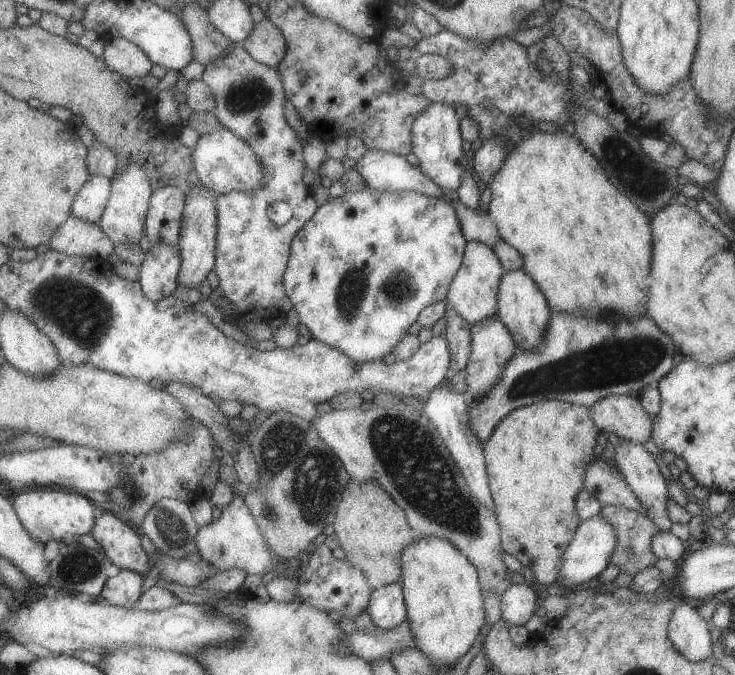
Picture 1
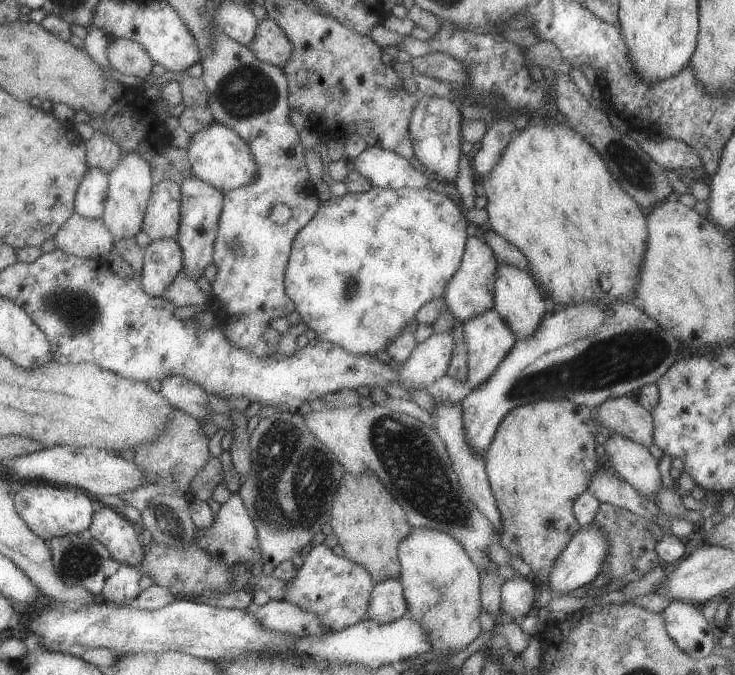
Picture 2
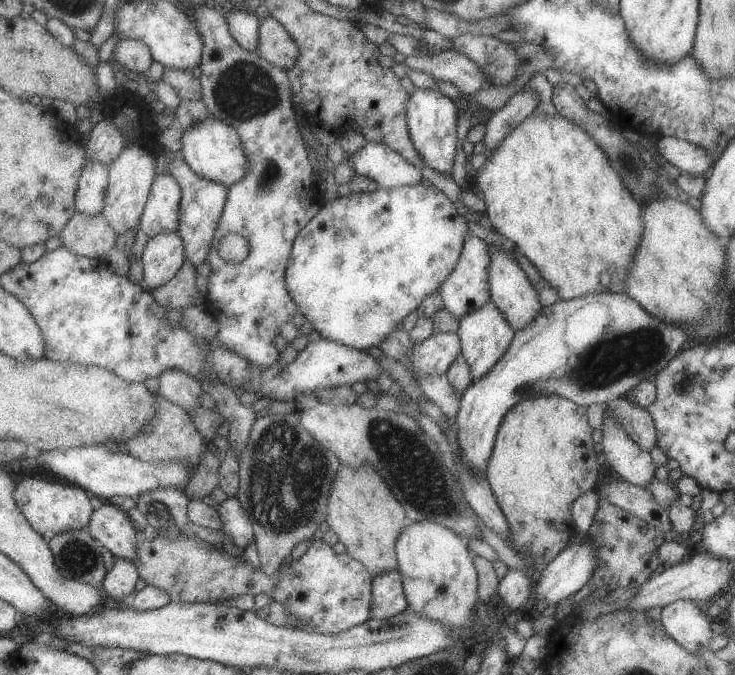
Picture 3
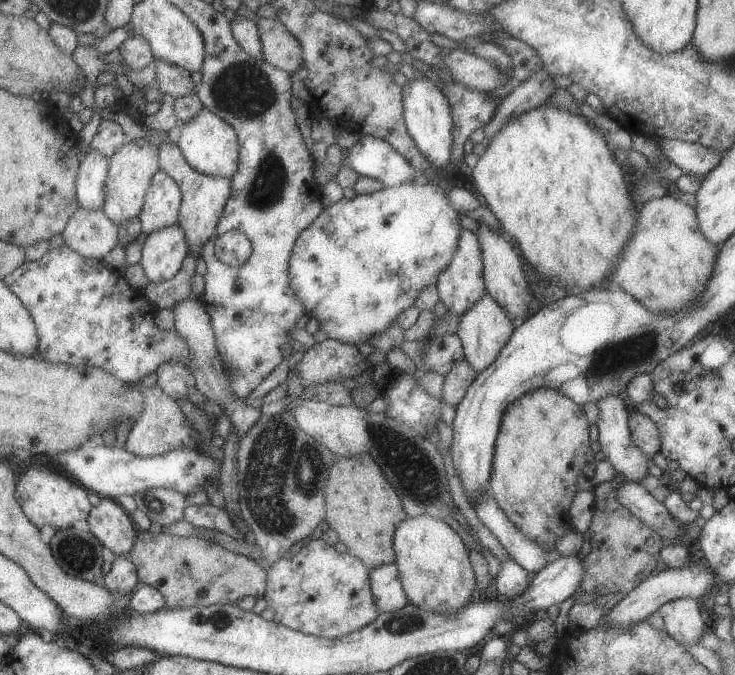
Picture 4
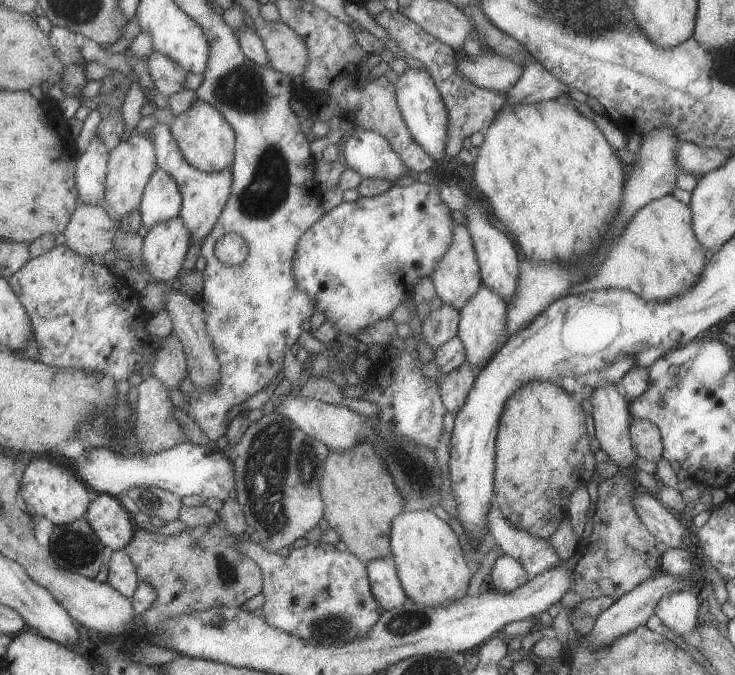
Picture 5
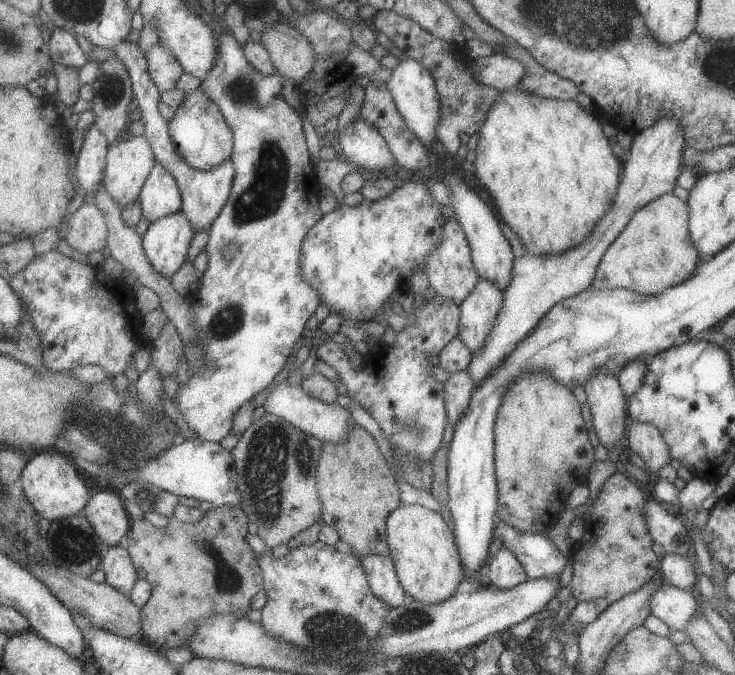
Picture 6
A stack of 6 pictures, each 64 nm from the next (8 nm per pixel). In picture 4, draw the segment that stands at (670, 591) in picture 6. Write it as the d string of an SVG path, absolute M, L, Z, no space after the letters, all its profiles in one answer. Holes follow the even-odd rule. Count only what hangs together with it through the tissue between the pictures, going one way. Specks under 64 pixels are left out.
M675 598L675 600L669 600L669 602L665 602L665 604L659 606L657 614L663 620L663 630L677 644L681 644L681 646L697 646L701 634L707 634L711 630L711 622L703 622L699 606L701 606L701 602L695 600L695 598Z

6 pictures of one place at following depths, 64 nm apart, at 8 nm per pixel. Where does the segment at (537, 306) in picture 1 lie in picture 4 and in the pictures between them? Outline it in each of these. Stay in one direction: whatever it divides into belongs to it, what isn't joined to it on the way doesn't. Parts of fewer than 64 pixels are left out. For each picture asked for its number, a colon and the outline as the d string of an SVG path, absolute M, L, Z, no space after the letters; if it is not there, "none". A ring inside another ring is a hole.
2: M497 262L497 270L493 276L493 304L493 310L509 326L515 340L531 336L531 332L535 332L537 324L541 322L541 316L549 310L545 304L545 296L541 288L535 286L535 282L531 280L531 274L525 268L513 268L511 264L503 262Z
3: M487 246L487 252L489 252L489 266L487 266L489 298L495 304L495 308L501 312L501 316L505 316L507 324L511 326L511 330L517 332L517 330L525 328L525 324L529 324L537 316L537 312L541 312L541 304L539 304L537 292L533 290L533 286L527 280L525 272L519 268L515 256L507 248Z
4: M479 224L477 230L473 232L475 238L477 238L477 244L479 244L479 252L481 252L481 262L483 262L483 284L485 284L485 292L497 300L497 304L505 310L509 322L513 322L515 326L521 324L523 320L529 318L527 314L527 304L531 302L531 290L529 290L529 282L521 270L523 266L523 260L519 256L519 252L515 250L513 242L501 234L499 230L493 230L485 224Z

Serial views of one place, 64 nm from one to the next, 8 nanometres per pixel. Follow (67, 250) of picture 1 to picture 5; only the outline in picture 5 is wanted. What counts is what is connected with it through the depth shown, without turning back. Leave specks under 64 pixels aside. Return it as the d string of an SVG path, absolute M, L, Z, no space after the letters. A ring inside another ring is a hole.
M77 204L63 234L65 244L73 252L91 258L93 254L105 254L115 248L117 226L103 206Z

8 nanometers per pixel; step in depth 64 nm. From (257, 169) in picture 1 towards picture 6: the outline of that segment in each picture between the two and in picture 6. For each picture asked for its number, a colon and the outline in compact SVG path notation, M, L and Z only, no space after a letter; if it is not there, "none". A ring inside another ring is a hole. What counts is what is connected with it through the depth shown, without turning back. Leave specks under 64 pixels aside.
2: M211 122L201 132L191 134L189 146L185 150L187 150L189 168L191 168L193 176L197 180L217 188L223 194L237 188L237 186L249 186L253 182L255 162L249 152L249 146L231 128L225 128L221 124Z
3: M207 116L201 124L195 124L187 130L181 130L181 156L183 156L183 162L201 178L205 180L213 180L213 182L219 182L219 184L225 184L227 190L233 182L237 180L243 180L245 172L247 172L247 160L245 160L245 152L241 148L241 140L237 136L237 132L227 126L225 122L213 118L213 116Z
4: M201 108L197 116L193 116L187 122L177 122L177 128L173 132L177 148L181 150L185 162L205 174L205 176L215 176L215 178L229 178L237 172L237 134L235 130L225 124L219 116L215 116L211 110Z
5: M197 100L193 108L189 108L185 114L177 116L171 122L171 134L183 154L183 158L197 170L205 174L217 174L223 170L233 168L233 156L235 156L235 132L229 126L229 122L207 102Z
6: M201 86L191 92L185 92L183 102L175 108L175 116L167 122L167 132L169 132L169 142L175 146L179 158L193 170L203 172L231 158L233 134L225 124L217 104L213 104L213 100L209 100L209 96L203 94Z

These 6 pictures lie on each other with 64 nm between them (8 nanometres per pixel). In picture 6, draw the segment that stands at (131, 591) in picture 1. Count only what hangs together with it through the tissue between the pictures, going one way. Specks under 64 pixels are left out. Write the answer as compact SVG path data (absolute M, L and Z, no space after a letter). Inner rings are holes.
M109 546L107 552L101 556L99 570L103 570L105 574L105 584L109 584L111 588L119 590L123 596L129 598L129 592L139 576L127 550L119 546Z

